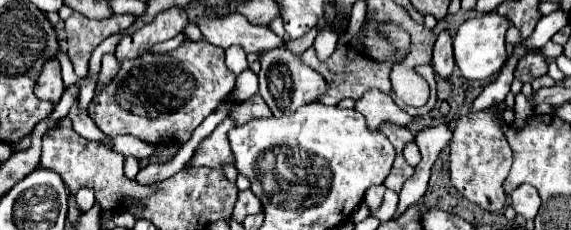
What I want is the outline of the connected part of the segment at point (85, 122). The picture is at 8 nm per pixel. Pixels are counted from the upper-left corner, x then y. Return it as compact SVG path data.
M77 104L69 110L69 114L67 114L67 116L71 118L73 128L75 128L75 132L77 132L77 134L81 134L83 138L95 140L95 142L103 142L109 150L113 148L113 140L105 138L105 134L103 134L103 132L93 124L93 120L87 116L87 112L79 112L79 114L77 114Z

